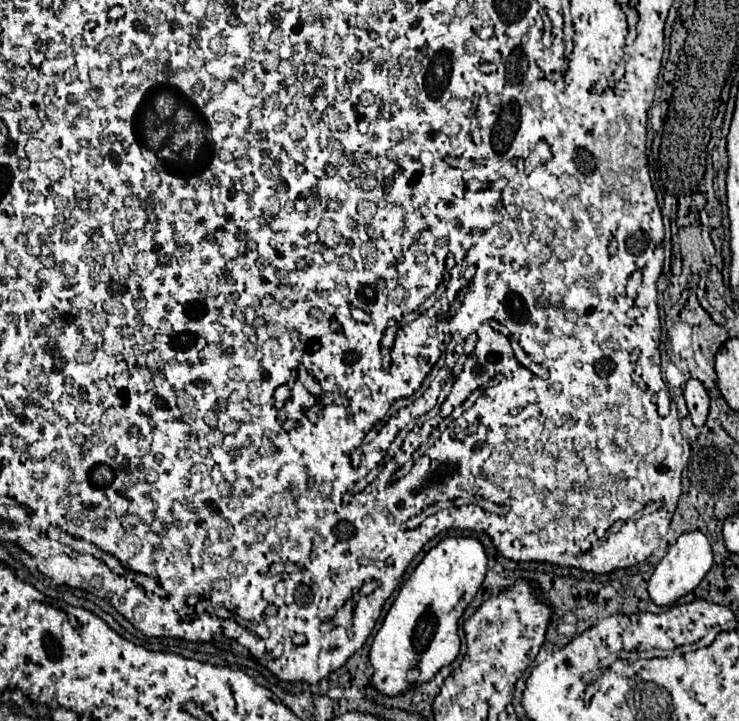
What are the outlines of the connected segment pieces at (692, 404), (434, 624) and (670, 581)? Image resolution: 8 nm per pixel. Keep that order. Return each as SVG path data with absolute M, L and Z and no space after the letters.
M691 378L685 384L685 400L687 400L689 414L693 418L693 424L703 426L709 414L709 392L705 390L705 386L699 380Z
M449 536L433 546L409 580L399 590L371 646L373 686L385 696L397 696L409 690L407 670L411 660L421 662L419 682L427 682L459 654L459 618L475 598L487 574L487 554L483 544L471 536Z
M685 532L677 538L677 542L667 550L663 560L657 564L651 580L649 580L649 596L657 606L671 606L675 604L681 596L693 592L699 582L707 576L713 564L713 554L709 540L701 532Z

